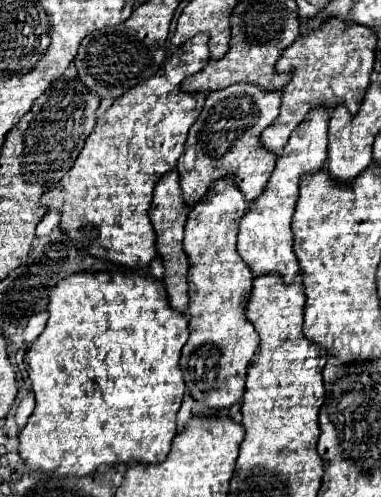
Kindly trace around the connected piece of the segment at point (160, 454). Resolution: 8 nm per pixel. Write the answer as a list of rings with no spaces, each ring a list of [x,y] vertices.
[[[134,272],[72,274],[70,278],[60,280],[54,286],[54,290],[50,292],[48,312],[50,312],[50,318],[48,318],[44,332],[36,338],[36,342],[26,352],[28,378],[32,382],[32,390],[36,394],[36,408],[34,408],[32,416],[28,418],[28,424],[20,432],[20,446],[18,446],[20,458],[26,462],[26,466],[30,466],[30,470],[36,470],[36,472],[82,478],[82,476],[94,474],[98,470],[98,466],[102,466],[102,464],[118,466],[118,464],[130,464],[130,462],[140,462],[140,464],[164,462],[164,458],[170,452],[172,438],[176,436],[176,412],[178,412],[182,396],[184,396],[184,380],[182,380],[178,360],[180,360],[180,350],[188,338],[188,322],[180,312],[170,310],[166,288],[164,288],[162,280],[152,280],[150,276],[144,278]]]

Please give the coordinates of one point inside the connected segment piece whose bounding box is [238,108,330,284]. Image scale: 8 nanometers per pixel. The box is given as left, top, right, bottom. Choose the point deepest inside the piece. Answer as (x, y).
(265, 241)

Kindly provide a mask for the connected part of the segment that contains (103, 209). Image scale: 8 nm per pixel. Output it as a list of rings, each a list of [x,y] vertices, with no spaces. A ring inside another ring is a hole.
[[[196,34],[176,54],[172,54],[152,78],[114,100],[106,114],[96,122],[96,128],[88,136],[74,166],[50,192],[42,196],[42,204],[48,210],[60,212],[60,228],[66,232],[66,238],[74,242],[74,246],[82,246],[94,258],[110,260],[126,268],[146,268],[156,258],[156,238],[148,218],[152,192],[156,182],[176,168],[180,154],[184,152],[188,130],[196,122],[206,100],[204,94],[192,96],[180,92],[180,84],[186,76],[200,72],[206,62],[208,34]]]

